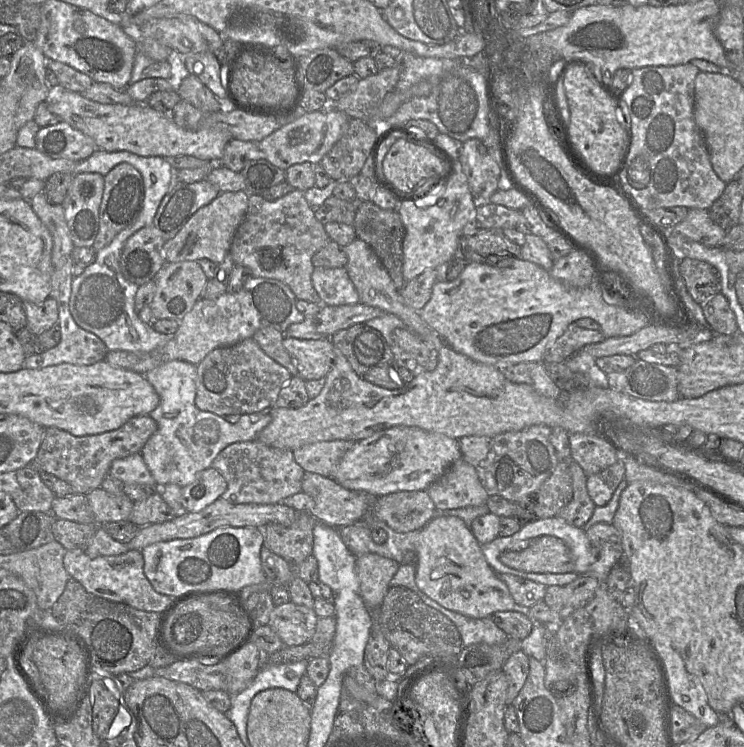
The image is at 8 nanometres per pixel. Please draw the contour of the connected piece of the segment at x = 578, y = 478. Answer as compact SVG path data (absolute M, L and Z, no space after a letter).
M574 460L569 466L569 473L573 496L571 501L559 511L557 516L575 527L583 528L593 515L596 505L587 491L587 475Z

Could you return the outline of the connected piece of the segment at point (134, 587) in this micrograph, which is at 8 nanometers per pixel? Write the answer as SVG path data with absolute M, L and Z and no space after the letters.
M67 550L63 565L70 577L78 581L87 592L108 601L127 604L138 610L159 614L169 608L176 598L154 590L144 574L144 559L138 550L97 558L88 557L82 550Z

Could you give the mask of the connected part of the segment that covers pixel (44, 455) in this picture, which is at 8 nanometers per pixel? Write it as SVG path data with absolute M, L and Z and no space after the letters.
M150 415L135 416L116 430L96 435L74 436L64 430L49 427L44 431L40 448L31 466L38 472L44 471L67 482L76 494L87 495L101 487L114 460L140 453L157 428L157 422Z

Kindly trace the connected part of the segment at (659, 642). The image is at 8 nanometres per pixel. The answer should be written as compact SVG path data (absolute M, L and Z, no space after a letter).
M657 634L652 638L652 642L665 672L671 703L685 709L706 725L707 728L716 726L720 722L718 713L709 706L706 693L700 681L687 671L683 659L671 647L669 640L664 635Z

